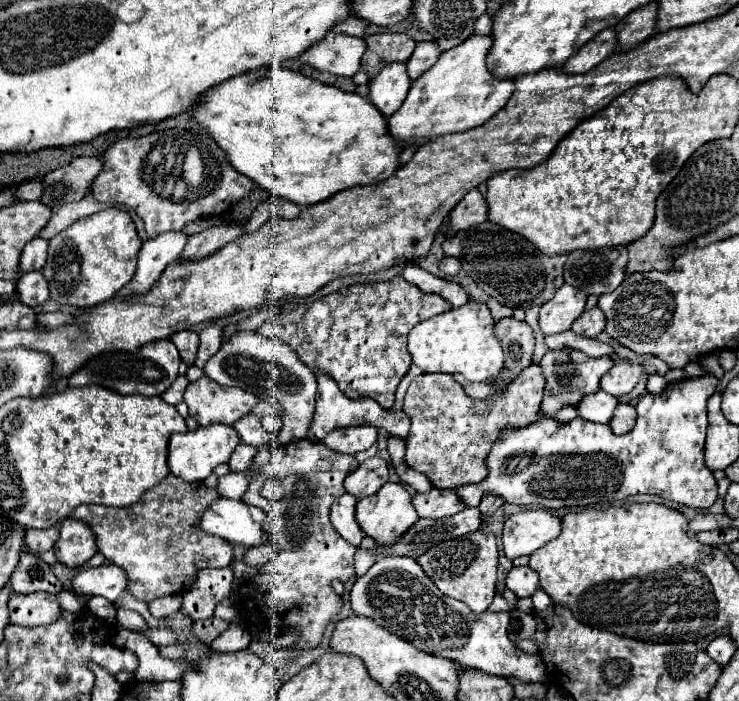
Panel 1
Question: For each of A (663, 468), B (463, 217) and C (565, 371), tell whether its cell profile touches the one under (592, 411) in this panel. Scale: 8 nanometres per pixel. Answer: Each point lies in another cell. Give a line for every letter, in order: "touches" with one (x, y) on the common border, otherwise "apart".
A: touches (592, 421)
B: apart
C: touches (585, 396)

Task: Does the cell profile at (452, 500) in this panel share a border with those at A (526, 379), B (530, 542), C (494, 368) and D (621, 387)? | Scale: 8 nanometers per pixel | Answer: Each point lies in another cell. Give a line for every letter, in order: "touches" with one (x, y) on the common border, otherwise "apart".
A: touches (442, 489)
B: apart
C: apart
D: apart

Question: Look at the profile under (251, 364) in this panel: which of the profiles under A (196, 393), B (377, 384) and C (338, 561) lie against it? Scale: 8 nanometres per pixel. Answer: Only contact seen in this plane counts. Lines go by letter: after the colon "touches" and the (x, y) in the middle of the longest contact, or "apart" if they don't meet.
A: touches (231, 386)
B: touches (289, 346)
C: touches (290, 442)

